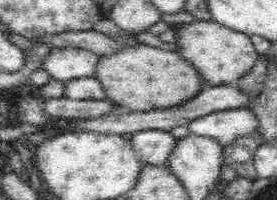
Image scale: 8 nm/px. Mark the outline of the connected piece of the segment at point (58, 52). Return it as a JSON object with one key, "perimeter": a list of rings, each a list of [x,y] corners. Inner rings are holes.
{"perimeter":[[[51,48],[42,61],[42,67],[61,82],[73,81],[82,77],[94,77],[95,66],[100,56],[81,48]]]}

